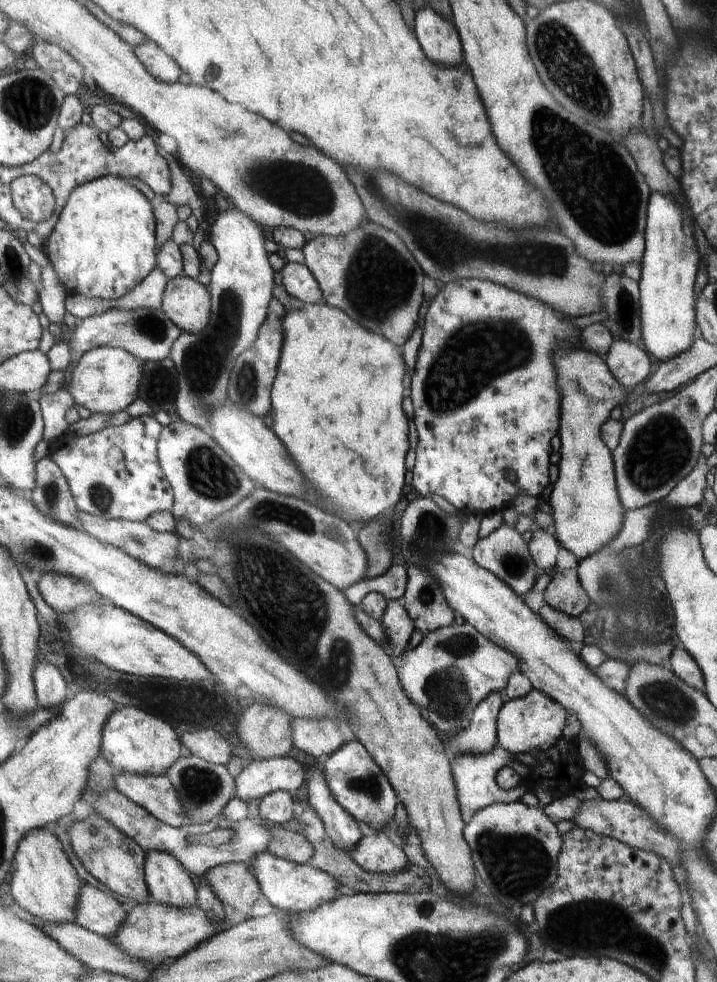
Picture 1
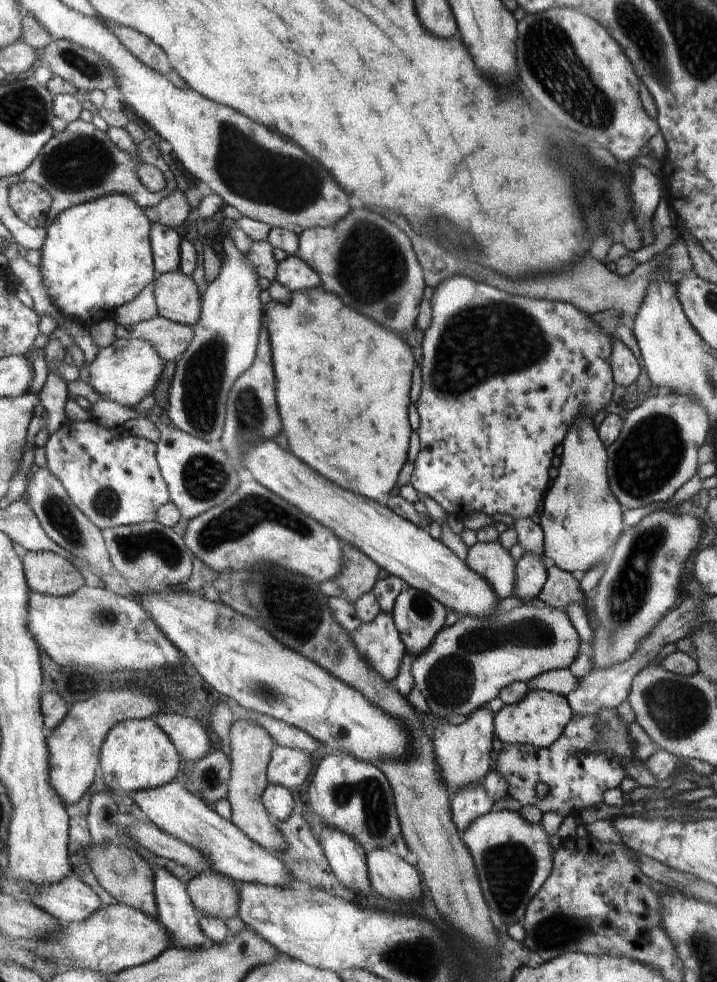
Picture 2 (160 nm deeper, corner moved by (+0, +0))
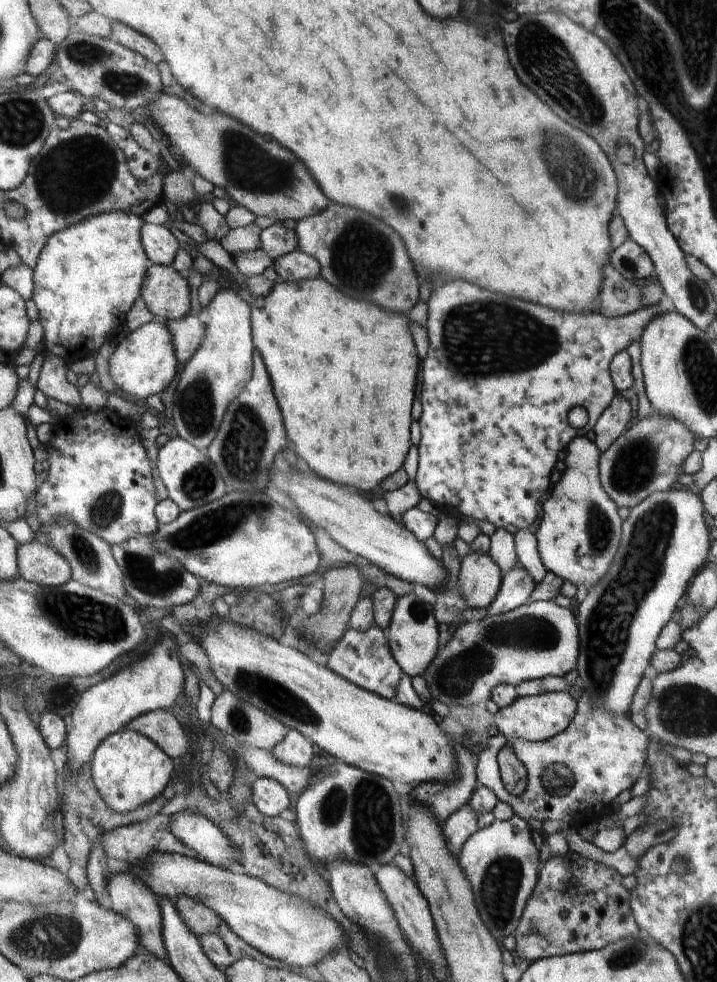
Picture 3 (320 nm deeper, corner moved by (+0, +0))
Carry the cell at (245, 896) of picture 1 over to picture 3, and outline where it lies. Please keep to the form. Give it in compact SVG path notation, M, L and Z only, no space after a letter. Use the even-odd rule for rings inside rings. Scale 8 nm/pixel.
M182 895L174 901L178 912L186 920L186 924L194 934L200 938L202 935L217 932L222 919L212 908L199 900Z

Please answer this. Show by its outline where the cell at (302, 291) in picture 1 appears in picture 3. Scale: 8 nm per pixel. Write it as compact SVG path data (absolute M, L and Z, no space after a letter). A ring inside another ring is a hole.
M298 247L274 259L273 265L281 280L286 282L313 279L322 274L322 267L318 264L318 260Z

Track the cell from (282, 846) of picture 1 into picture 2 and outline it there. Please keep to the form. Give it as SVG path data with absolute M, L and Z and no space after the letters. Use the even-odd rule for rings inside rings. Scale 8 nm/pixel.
M246 719L234 720L230 733L231 775L228 781L228 792L225 796L232 809L231 821L248 838L259 843L267 851L281 851L285 842L276 828L275 820L267 813L263 802L263 792L269 782L267 766L271 762L271 754L276 746L275 740L258 723Z

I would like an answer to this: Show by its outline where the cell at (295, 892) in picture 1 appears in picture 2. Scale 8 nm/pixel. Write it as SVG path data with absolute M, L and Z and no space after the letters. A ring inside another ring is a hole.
M181 781L141 790L131 796L140 810L160 830L200 851L212 872L228 875L236 882L282 885L281 887L284 887L284 882L293 882L291 871L287 870L287 866L274 853L248 838L231 820L220 817L211 804L190 793L182 786Z

